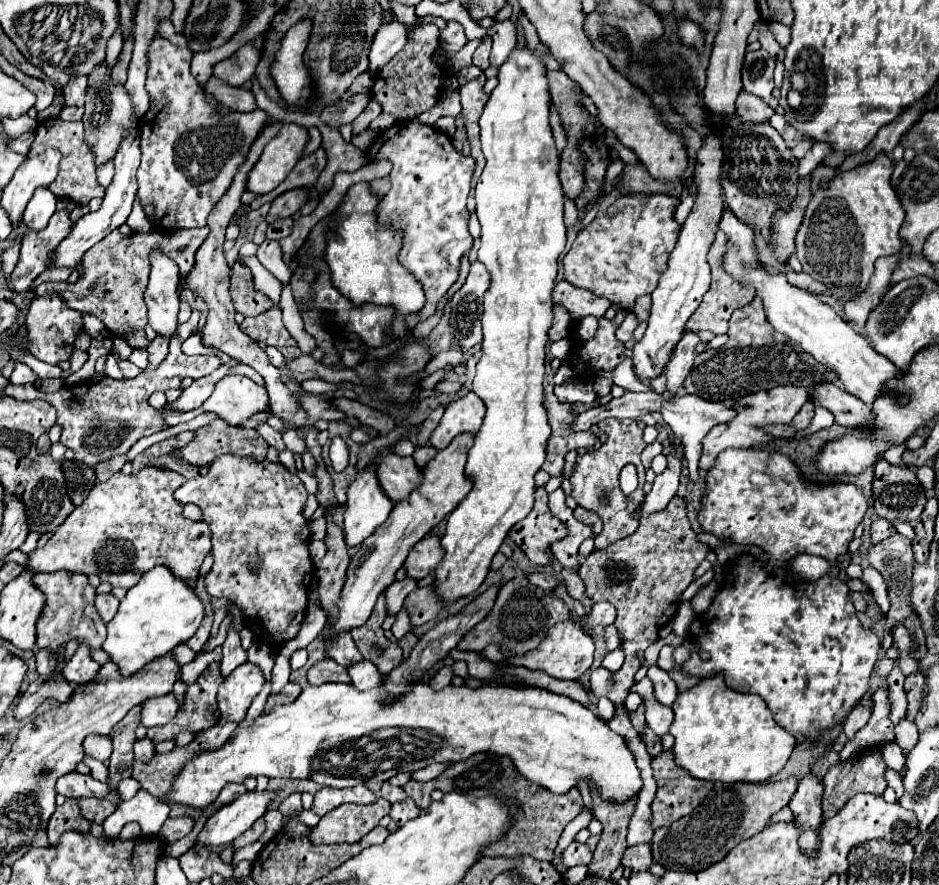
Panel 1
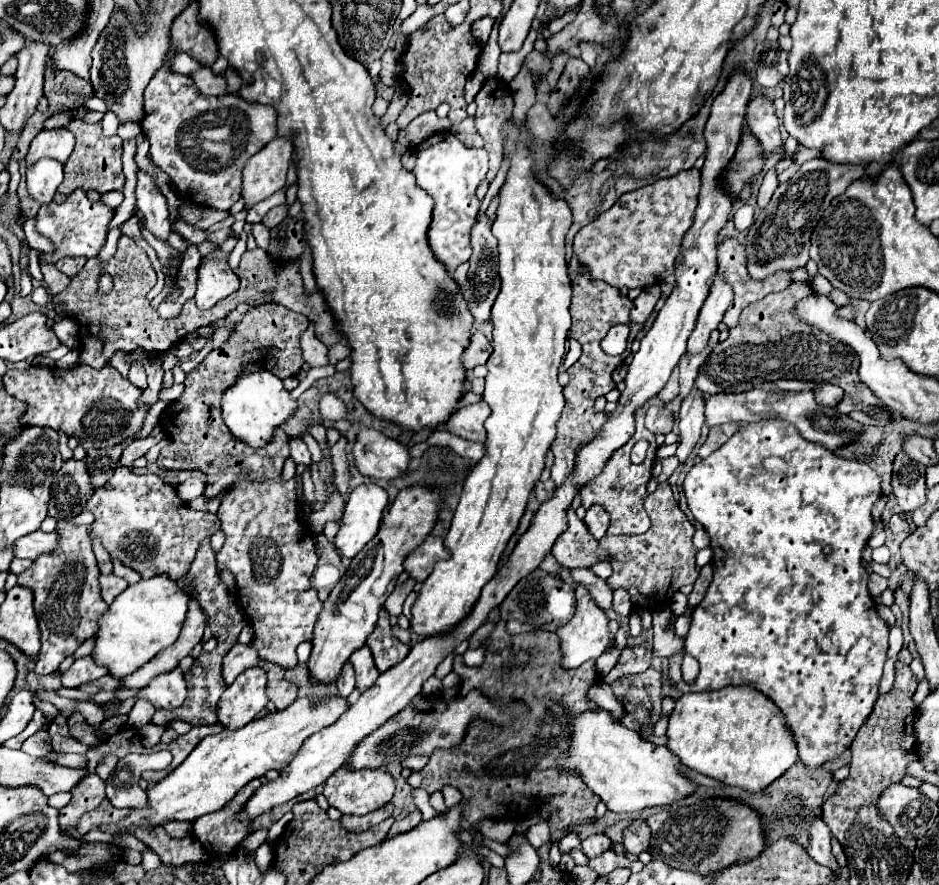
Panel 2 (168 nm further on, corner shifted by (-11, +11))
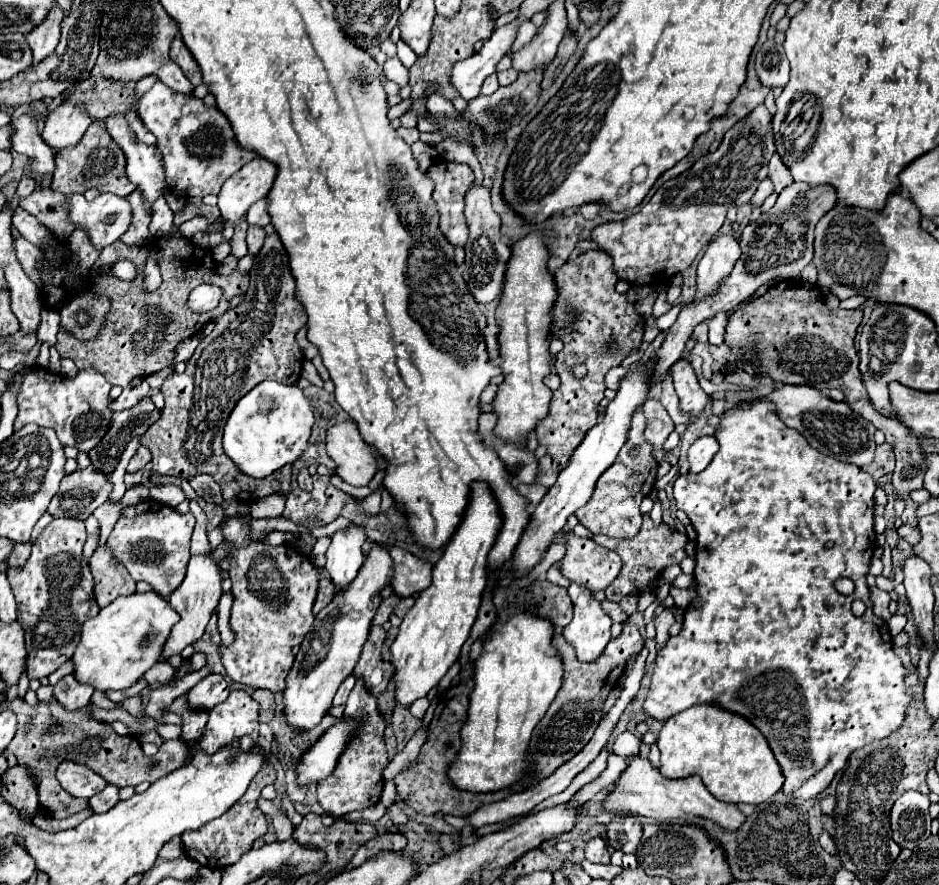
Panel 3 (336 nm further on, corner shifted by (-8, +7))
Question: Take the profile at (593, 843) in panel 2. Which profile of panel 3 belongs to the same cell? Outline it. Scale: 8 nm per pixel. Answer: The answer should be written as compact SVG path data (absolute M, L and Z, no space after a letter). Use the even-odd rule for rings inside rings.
M601 837L589 839L585 845L585 859L591 863L609 863L609 853Z

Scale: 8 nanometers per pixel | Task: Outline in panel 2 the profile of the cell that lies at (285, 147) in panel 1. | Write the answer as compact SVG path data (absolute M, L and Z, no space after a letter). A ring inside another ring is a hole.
M276 137L260 149L244 167L242 195L250 209L286 185L286 173L294 155L294 139Z

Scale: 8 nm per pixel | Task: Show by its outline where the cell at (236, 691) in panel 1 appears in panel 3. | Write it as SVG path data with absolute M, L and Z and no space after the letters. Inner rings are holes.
M231 691L231 695L209 711L209 721L199 739L203 753L217 753L231 745L235 739L241 741L243 751L257 743L259 721L257 703L247 691Z

